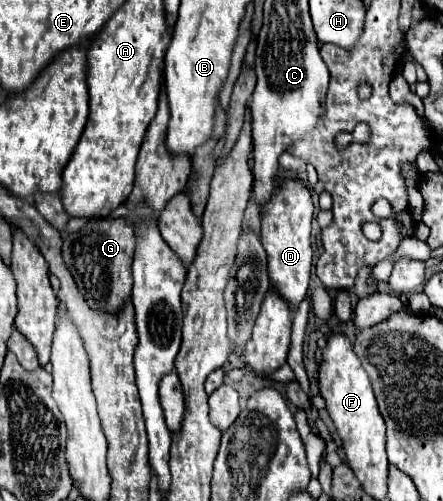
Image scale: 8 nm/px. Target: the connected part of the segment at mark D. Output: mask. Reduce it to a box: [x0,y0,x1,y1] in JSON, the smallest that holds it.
[261,179,313,313]

